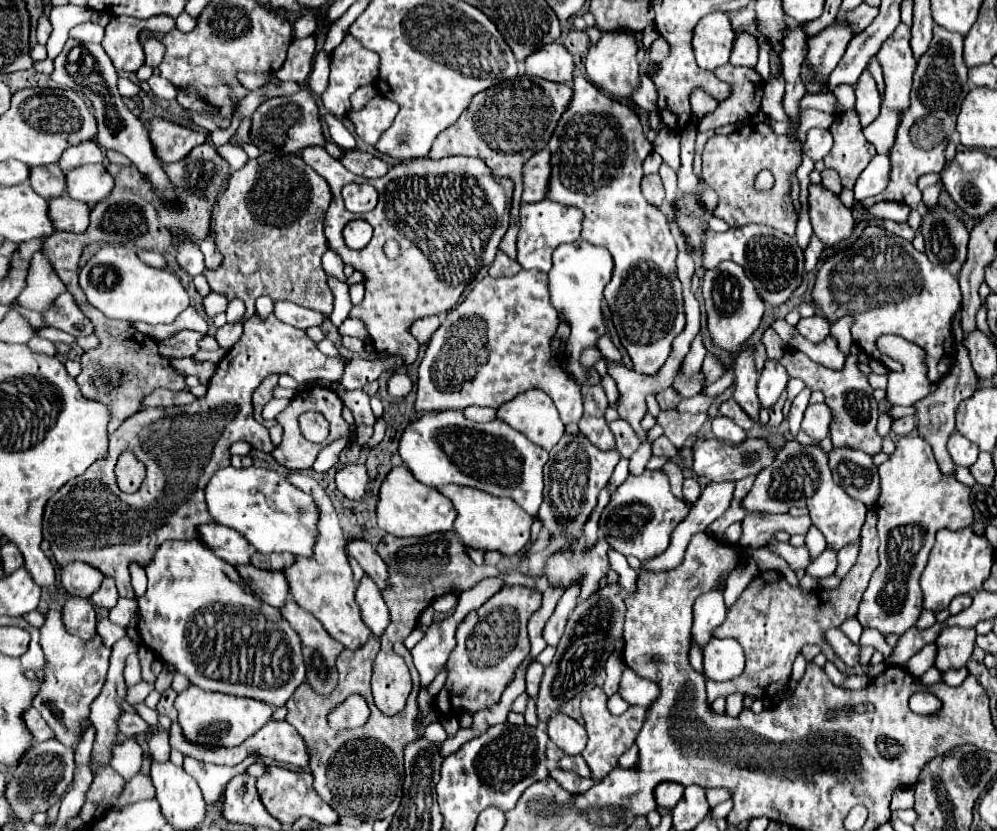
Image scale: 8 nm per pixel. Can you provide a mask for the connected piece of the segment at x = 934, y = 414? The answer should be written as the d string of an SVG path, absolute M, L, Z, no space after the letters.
M958 342L956 344L956 358L954 358L954 364L952 364L948 376L944 376L942 382L938 382L936 392L928 394L926 398L922 398L914 404L916 416L918 416L918 432L932 446L934 456L938 458L938 466L942 468L944 474L950 474L954 470L952 458L946 450L946 442L948 442L950 434L956 430L956 408L962 400L966 400L970 394L974 394L974 390L976 390L976 380L974 380L974 370L970 364L968 348L964 346L964 342Z

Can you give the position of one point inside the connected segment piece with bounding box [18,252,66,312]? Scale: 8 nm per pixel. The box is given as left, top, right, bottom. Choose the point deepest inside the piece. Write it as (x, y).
(44, 285)

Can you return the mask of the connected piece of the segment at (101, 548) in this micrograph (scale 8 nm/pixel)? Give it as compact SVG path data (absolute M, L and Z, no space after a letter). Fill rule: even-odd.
M254 314L244 324L242 338L234 344L232 350L228 350L228 362L220 362L216 376L210 380L208 392L204 398L194 400L186 406L186 412L136 412L130 416L130 420L124 420L122 426L108 436L108 452L104 458L96 460L82 476L76 476L68 480L46 504L44 510L44 522L42 522L42 534L50 542L50 550L58 562L60 568L64 568L70 562L86 562L94 568L98 568L102 574L108 574L116 580L118 592L122 598L134 598L134 590L130 586L130 574L128 564L150 562L150 556L154 554L154 548L166 540L194 540L198 538L198 526L208 524L210 514L206 512L204 492L206 480L210 480L212 472L218 468L224 468L230 464L230 444L236 440L249 442L253 448L270 453L274 449L269 430L259 424L253 416L252 392L258 388L260 380L264 380L268 374L290 374L292 378L300 382L332 382L340 384L340 378L344 374L344 364L340 358L324 356L316 344L306 336L304 330L298 330L290 324L280 322L274 314L260 318L260 314ZM130 450L140 462L146 466L146 478L142 486L126 494L116 484L116 462L122 452Z

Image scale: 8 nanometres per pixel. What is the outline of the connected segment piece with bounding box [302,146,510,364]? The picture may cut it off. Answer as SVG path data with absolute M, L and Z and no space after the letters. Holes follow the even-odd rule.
M322 146L306 148L302 152L302 160L310 168L314 168L320 176L324 176L326 182L330 184L332 199L324 218L324 232L326 232L328 246L340 254L344 264L350 264L354 270L364 274L366 296L362 304L350 310L350 318L358 318L364 322L378 354L386 352L392 356L404 356L404 364L412 364L418 356L418 342L414 342L414 336L410 334L410 326L424 316L448 312L458 302L466 286L474 280L474 276L482 268L492 264L498 244L510 224L510 209L509 205L506 208L506 196L502 196L502 188L494 184L494 174L480 158L452 156L452 158L440 158L440 160L432 160L432 158L402 160L396 166L392 166L386 176L372 180L372 186L376 186L380 200L378 200L378 206L372 212L362 214L362 218L374 228L374 236L366 248L352 250L346 246L344 236L340 234L346 222L357 218L355 214L346 210L341 196L342 188L353 182L353 173L348 171L339 159L332 158ZM390 238L396 240L402 250L402 254L394 260L390 260L384 254L384 242Z

